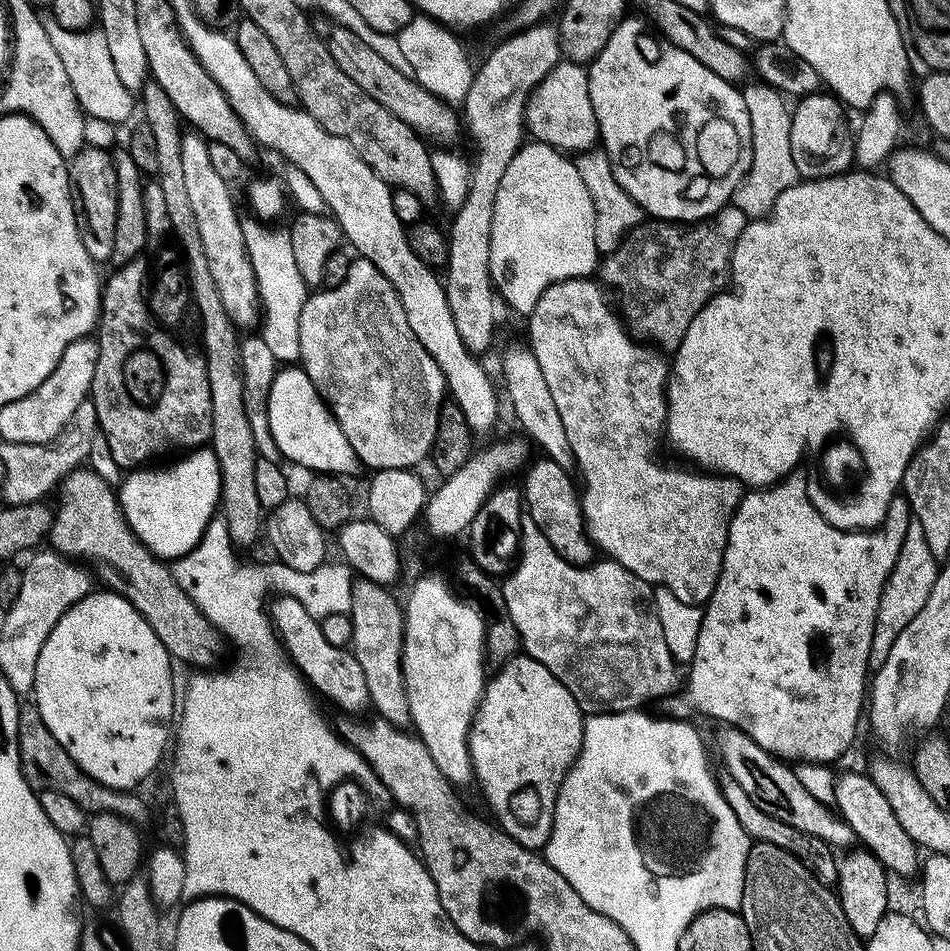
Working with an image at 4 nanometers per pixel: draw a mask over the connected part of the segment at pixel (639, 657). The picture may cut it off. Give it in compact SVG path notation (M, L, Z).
M525 514L520 517L520 550L518 559L515 561L511 571L507 573L506 579L502 584L506 606L510 610L510 618L514 618L514 626L518 626L518 634L520 635L523 651L530 658L542 662L542 666L546 666L546 670L550 670L550 674L554 674L554 678L558 678L558 682L562 682L562 686L566 686L566 690L570 690L570 694L580 703L581 709L585 713L599 714L601 712L636 710L644 706L647 700L652 700L655 696L668 696L679 684L681 687L682 676L681 673L680 676L676 673L678 664L670 654L670 646L666 646L666 638L662 634L662 622L658 618L655 607L649 603L654 596L653 589L642 578L638 578L630 570L626 570L626 566L622 566L617 560L607 558L598 560L589 563L587 566L572 564L568 560L563 560L552 549L550 542L546 542L546 538L540 533L538 526L534 526L534 522Z

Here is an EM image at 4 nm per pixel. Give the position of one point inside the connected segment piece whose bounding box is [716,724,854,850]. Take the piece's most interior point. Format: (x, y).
(773, 784)

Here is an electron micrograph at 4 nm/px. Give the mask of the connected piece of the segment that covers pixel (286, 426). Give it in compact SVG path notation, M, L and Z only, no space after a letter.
M284 366L277 371L270 386L268 398L268 420L272 439L277 444L281 457L300 468L309 468L312 474L344 474L358 468L358 461L350 442L346 442L346 434L342 434L342 426L332 416L332 411L324 403L324 398L319 390L310 382L304 373L303 367Z

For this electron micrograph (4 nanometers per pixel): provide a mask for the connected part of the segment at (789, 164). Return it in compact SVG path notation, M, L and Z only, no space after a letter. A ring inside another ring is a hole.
M749 83L749 88L743 89L746 114L750 114L752 161L748 172L736 187L731 203L750 218L763 218L772 211L778 194L782 194L791 184L797 183L798 175L790 152L792 112L789 106L787 108L784 105L785 97L766 83L755 83Z

